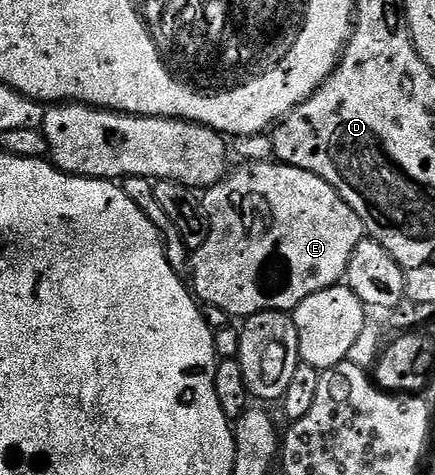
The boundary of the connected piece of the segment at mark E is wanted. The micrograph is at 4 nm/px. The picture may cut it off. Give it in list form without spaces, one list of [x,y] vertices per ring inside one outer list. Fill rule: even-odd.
[[[278,160],[244,161],[202,195],[204,211],[211,218],[209,240],[194,251],[189,262],[189,282],[200,303],[217,304],[229,316],[246,320],[266,310],[294,311],[313,292],[336,285],[346,275],[347,265],[365,231],[357,212],[341,200],[328,182],[313,172],[284,166]]]

